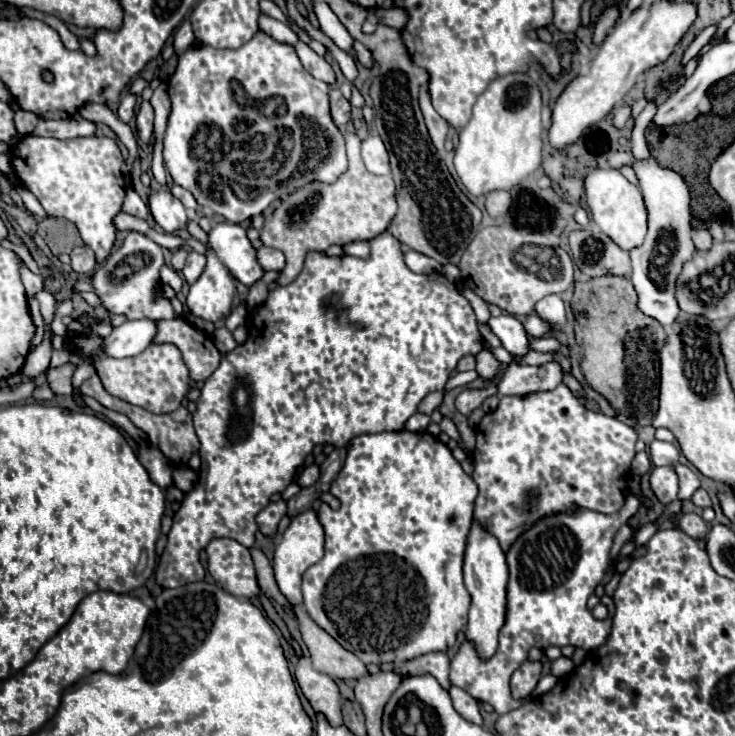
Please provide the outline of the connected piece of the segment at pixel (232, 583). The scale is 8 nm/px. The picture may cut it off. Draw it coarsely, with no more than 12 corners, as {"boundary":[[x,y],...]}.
{"boundary":[[234,538],[206,546],[208,572],[230,594],[260,592],[250,550]]}

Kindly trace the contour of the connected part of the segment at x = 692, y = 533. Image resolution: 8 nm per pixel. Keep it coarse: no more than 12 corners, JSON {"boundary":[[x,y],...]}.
{"boundary":[[682,514],[680,530],[704,538],[708,524],[698,514]]}

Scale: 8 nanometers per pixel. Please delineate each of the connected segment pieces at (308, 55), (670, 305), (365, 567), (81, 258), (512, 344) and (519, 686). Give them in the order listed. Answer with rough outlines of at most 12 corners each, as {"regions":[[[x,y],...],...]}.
{"regions":[[[296,42],[302,66],[314,78],[334,84],[332,66],[306,42]],[[632,164],[648,234],[630,252],[638,308],[672,326],[696,250],[682,176]],[[360,434],[320,504],[308,616],[364,664],[466,626],[476,482]],[[86,246],[74,248],[70,266],[78,274],[90,274],[96,258]],[[512,314],[492,316],[490,328],[512,358],[526,356],[530,336]],[[526,660],[512,674],[514,698],[526,698],[538,684],[542,662]]]}

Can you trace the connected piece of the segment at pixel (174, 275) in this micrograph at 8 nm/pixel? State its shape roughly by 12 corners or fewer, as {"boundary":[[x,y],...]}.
{"boundary":[[164,264],[160,270],[162,283],[170,284],[176,293],[183,285],[181,276]]}

